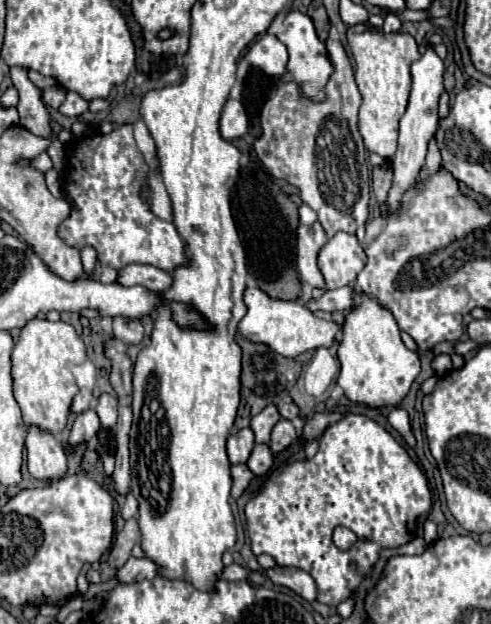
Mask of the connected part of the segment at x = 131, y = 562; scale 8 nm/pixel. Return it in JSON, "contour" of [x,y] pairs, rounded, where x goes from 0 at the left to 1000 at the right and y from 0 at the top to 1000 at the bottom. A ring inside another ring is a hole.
{"contour":[[[265,893],[240,915],[236,915],[236,931],[240,934],[273,934],[289,928],[310,928],[318,921],[318,905],[301,902],[301,896],[277,896]]]}

